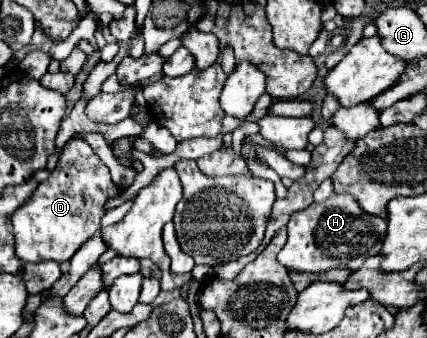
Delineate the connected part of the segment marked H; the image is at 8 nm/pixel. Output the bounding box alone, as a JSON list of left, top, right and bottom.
[278,196,384,272]

